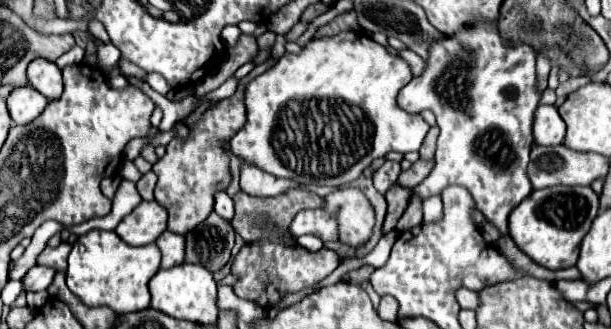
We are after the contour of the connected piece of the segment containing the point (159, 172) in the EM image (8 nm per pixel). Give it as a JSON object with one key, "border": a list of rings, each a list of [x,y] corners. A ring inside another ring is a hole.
{"border":[[[268,60],[256,66],[246,78],[238,82],[236,92],[218,102],[214,108],[208,108],[200,120],[190,128],[186,138],[174,138],[166,146],[166,154],[154,164],[154,172],[158,176],[156,182],[156,202],[168,210],[168,230],[174,234],[188,234],[198,224],[202,224],[210,212],[214,210],[214,196],[228,188],[230,174],[230,158],[226,154],[224,142],[230,140],[244,124],[246,124],[246,106],[244,106],[244,88],[258,74],[266,72],[274,62]]]}

